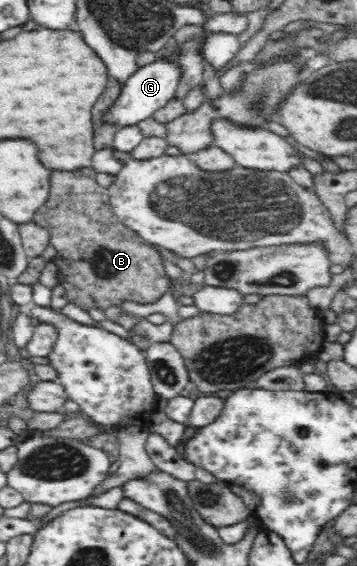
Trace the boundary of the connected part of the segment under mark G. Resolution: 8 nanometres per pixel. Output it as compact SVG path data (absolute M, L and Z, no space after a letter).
M157 60L142 67L129 77L126 83L122 84L122 91L117 100L110 106L107 114L103 116L103 122L113 126L133 126L145 118L151 118L153 114L163 108L171 99L175 99L175 93L182 78L181 65L175 62L163 62Z

